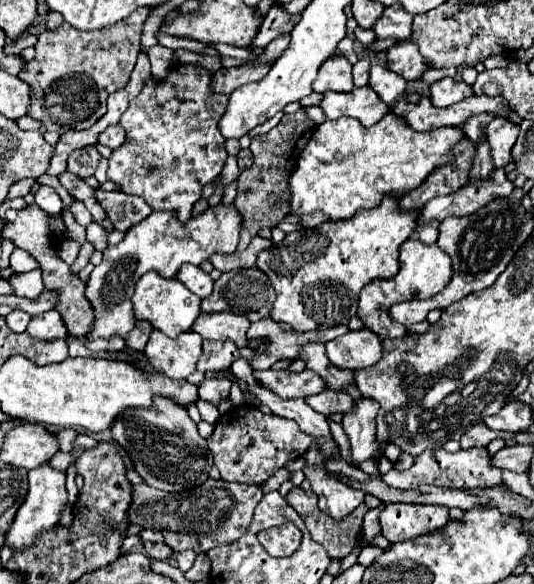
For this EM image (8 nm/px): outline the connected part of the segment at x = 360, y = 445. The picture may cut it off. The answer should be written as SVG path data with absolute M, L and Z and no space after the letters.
M361 398L355 402L353 410L343 416L343 430L351 444L351 460L353 464L361 464L363 460L379 456L379 442L375 440L375 416L379 404L369 398Z

